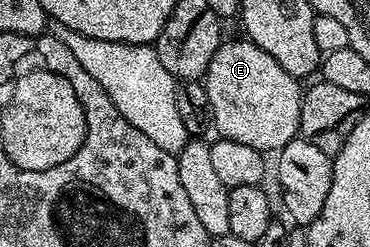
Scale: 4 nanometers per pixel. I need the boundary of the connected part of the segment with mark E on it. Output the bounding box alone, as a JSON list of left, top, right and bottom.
[205,37,303,153]

